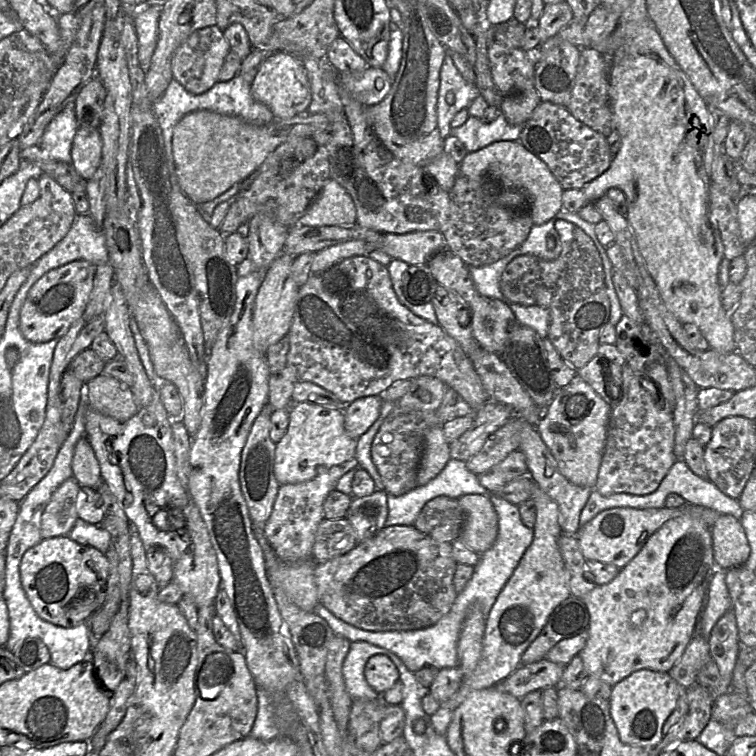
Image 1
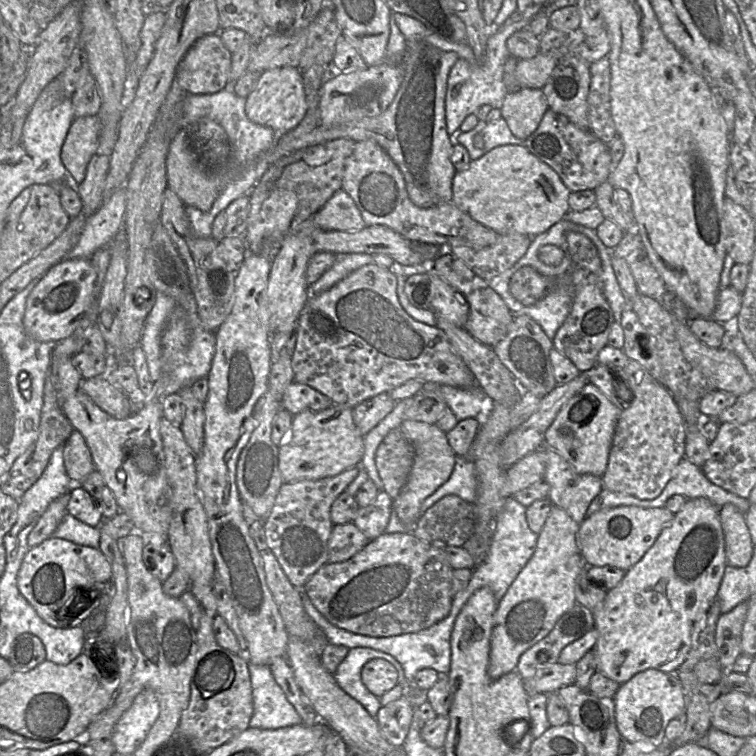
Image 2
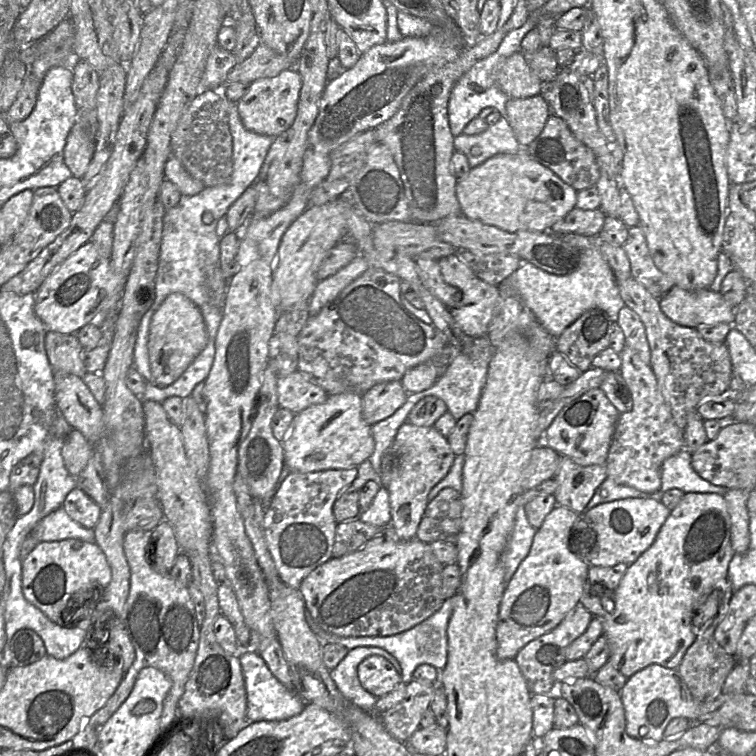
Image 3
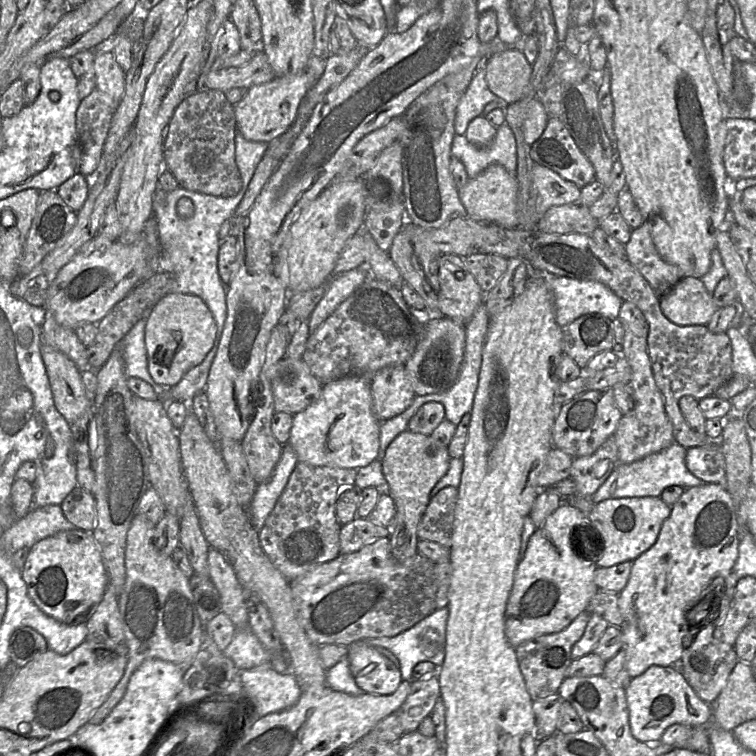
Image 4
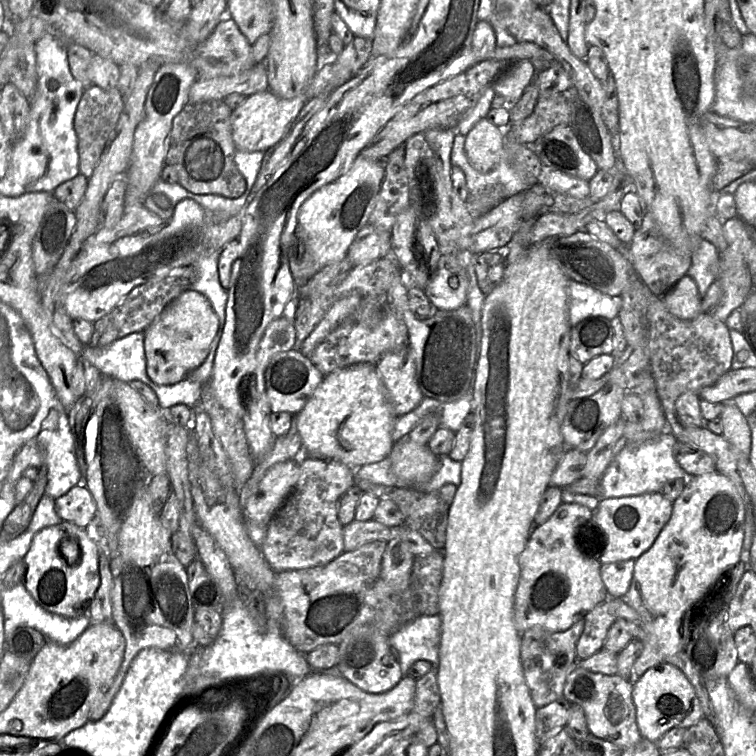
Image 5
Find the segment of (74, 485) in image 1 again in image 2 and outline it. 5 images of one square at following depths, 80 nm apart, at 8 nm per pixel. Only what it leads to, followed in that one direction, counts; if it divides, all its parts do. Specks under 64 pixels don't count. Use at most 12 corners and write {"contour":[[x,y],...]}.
{"contour":[[70,493],[49,504],[28,535],[30,548],[51,537],[67,514]]}

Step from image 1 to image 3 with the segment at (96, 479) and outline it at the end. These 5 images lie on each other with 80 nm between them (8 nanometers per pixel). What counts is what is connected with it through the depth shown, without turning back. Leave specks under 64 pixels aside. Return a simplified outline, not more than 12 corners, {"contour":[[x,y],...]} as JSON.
{"contour":[[72,429],[62,448],[68,472],[77,478],[87,466],[93,445]]}

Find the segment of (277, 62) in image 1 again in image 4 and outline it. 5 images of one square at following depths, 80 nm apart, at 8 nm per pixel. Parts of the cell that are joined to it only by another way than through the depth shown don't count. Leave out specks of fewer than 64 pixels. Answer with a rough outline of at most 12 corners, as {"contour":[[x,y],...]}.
{"contour":[[305,72],[251,87],[236,131],[269,144],[293,124]]}

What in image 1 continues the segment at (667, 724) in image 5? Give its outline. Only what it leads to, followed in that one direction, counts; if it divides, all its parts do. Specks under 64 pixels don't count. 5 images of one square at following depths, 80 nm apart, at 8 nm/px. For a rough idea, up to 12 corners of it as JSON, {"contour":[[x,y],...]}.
{"contour":[[633,672],[612,687],[620,740],[651,749],[682,687],[667,673]]}

